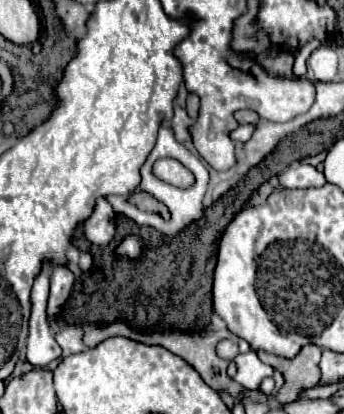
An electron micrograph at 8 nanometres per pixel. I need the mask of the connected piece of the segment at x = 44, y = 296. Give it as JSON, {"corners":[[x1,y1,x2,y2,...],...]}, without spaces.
{"corners":[[43,263,31,291,31,319,27,337,27,361,33,367,45,367,49,361,61,357,61,347,51,337,47,323,47,299,49,299,49,275,51,265]]}

